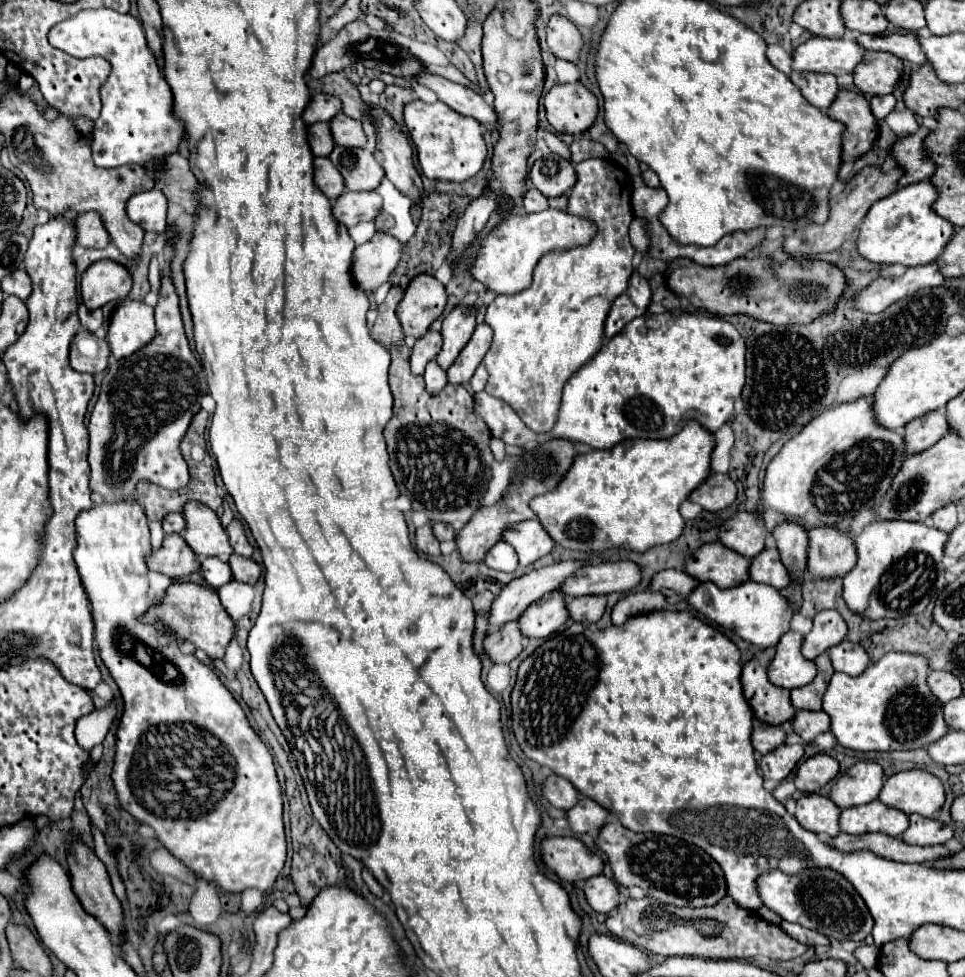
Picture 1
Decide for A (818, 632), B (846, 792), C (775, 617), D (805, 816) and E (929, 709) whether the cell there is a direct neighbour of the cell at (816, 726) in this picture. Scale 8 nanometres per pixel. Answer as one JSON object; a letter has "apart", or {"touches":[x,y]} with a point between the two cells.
{"A":"apart","B":"apart","C":"apart","D":"apart","E":{"touches":[827,716]}}

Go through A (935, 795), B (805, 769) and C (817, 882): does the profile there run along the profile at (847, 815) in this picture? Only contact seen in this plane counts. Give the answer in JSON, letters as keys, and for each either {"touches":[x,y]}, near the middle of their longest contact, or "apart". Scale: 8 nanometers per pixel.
{"A":{"touches":[893,807]},"B":"apart","C":"apart"}

